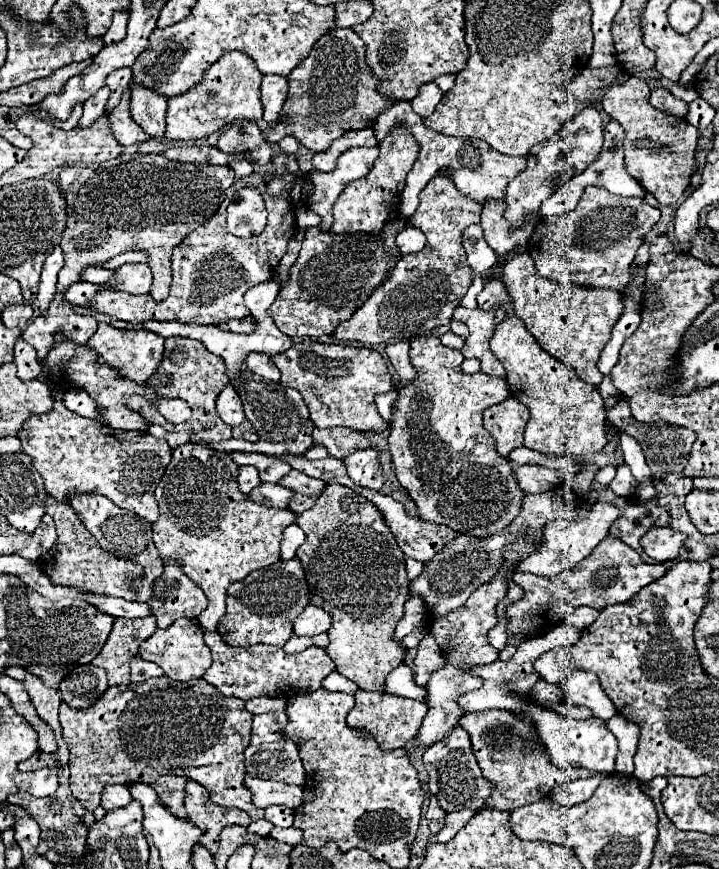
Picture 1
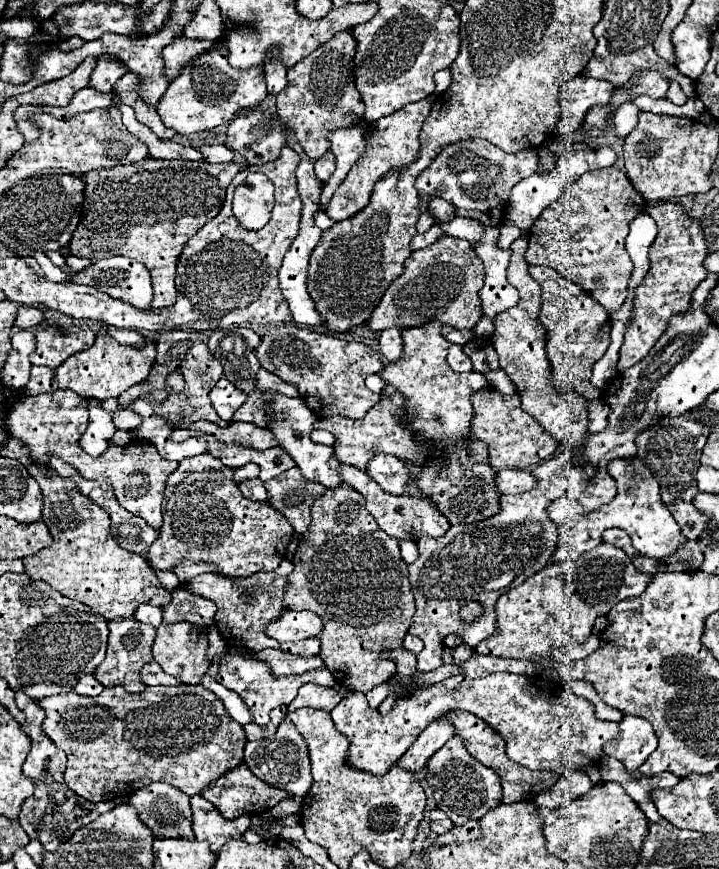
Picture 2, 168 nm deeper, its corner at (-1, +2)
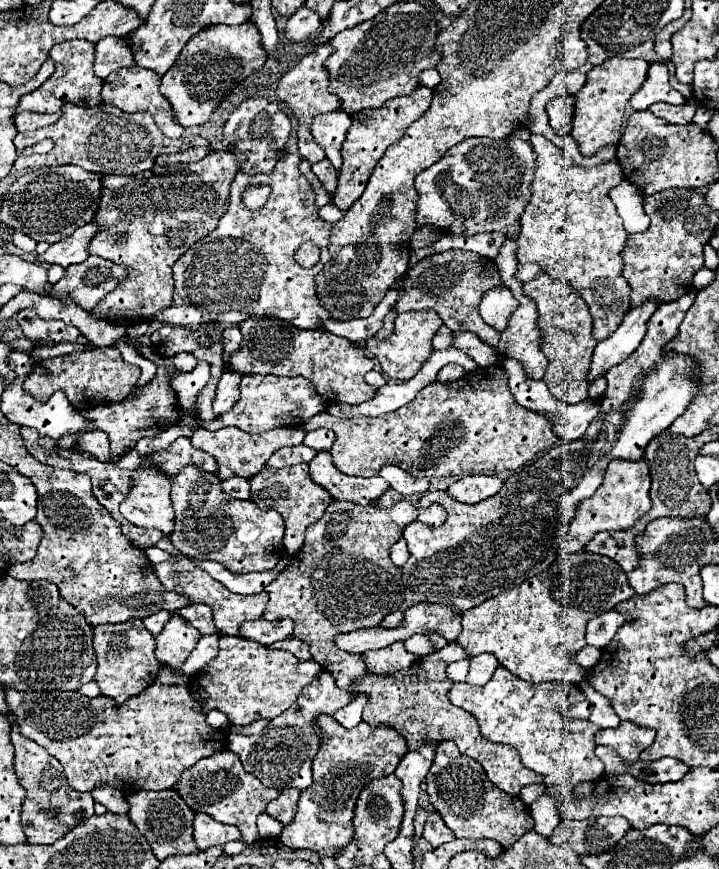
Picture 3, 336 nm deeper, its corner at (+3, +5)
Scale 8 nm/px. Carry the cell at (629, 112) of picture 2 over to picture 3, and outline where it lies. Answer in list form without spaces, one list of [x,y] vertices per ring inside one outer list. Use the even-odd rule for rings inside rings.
[[[664,62],[650,64],[648,78],[644,86],[630,98],[632,108],[648,108],[654,102],[668,102],[668,104],[684,104],[686,98],[678,90],[674,90],[668,82],[668,68]]]

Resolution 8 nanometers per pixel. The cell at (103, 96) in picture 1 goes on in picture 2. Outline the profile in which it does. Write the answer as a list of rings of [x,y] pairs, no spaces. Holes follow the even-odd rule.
[[[98,57],[98,65],[92,73],[92,79],[90,79],[90,87],[96,89],[96,91],[102,91],[102,93],[110,93],[112,91],[112,85],[124,75],[128,73],[128,67],[122,63],[122,61],[114,61],[110,57]]]

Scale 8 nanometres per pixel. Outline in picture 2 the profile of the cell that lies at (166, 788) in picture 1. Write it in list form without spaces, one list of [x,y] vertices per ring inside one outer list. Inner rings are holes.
[[[150,783],[142,789],[138,789],[132,797],[130,803],[134,805],[138,819],[154,833],[156,839],[172,839],[172,837],[182,837],[182,839],[194,839],[192,833],[192,811],[190,811],[190,797],[182,793],[180,789],[174,789],[172,785],[166,783]]]

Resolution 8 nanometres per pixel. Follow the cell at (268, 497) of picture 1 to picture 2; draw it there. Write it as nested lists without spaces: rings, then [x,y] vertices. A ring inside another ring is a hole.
[[[252,479],[252,481],[242,481],[238,485],[240,493],[250,499],[250,501],[266,501],[266,489],[264,483],[260,479]]]

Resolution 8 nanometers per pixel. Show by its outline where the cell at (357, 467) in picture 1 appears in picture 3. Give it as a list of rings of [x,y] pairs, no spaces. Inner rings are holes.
[[[390,464],[382,466],[380,476],[386,478],[386,482],[388,482],[396,492],[400,492],[402,496],[408,496],[408,494],[424,494],[424,492],[428,490],[428,486],[430,486],[430,482],[428,482],[426,478],[416,478],[416,476],[404,472],[402,468],[390,466]]]

